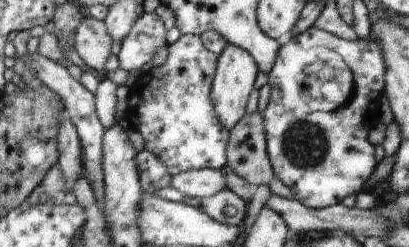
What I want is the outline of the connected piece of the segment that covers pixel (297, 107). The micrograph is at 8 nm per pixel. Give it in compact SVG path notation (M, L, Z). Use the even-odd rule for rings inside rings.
M312 26L306 29L306 31L298 33L297 36L292 37L280 49L279 57L275 61L275 65L268 75L268 85L270 85L270 101L268 102L266 109L264 109L261 113L261 116L263 117L265 125L265 136L269 161L272 165L275 177L280 179L286 187L289 187L292 190L294 199L296 199L299 203L305 204L308 208L328 208L329 206L340 204L343 199L349 195L358 195L365 191L367 180L372 176L372 173L376 168L376 159L374 159L374 145L368 141L368 125L366 125L366 121L368 121L368 113L370 113L370 111L374 113L374 111L378 111L378 107L380 107L380 97L382 97L382 93L384 93L384 75L387 75L386 55L383 53L383 47L380 44L380 39L375 34L372 34L372 29L370 36L366 37L366 39L344 40L340 39L340 37L336 37L336 35L328 33L327 31ZM316 49L333 49L334 51L337 51L353 74L353 91L347 101L343 105L340 105L340 107L336 108L336 111L316 112L316 109L312 109L312 105L308 105L308 93L304 93L304 81L308 81L308 65L312 65L312 57L310 57L310 55L312 55L312 53L316 53Z

